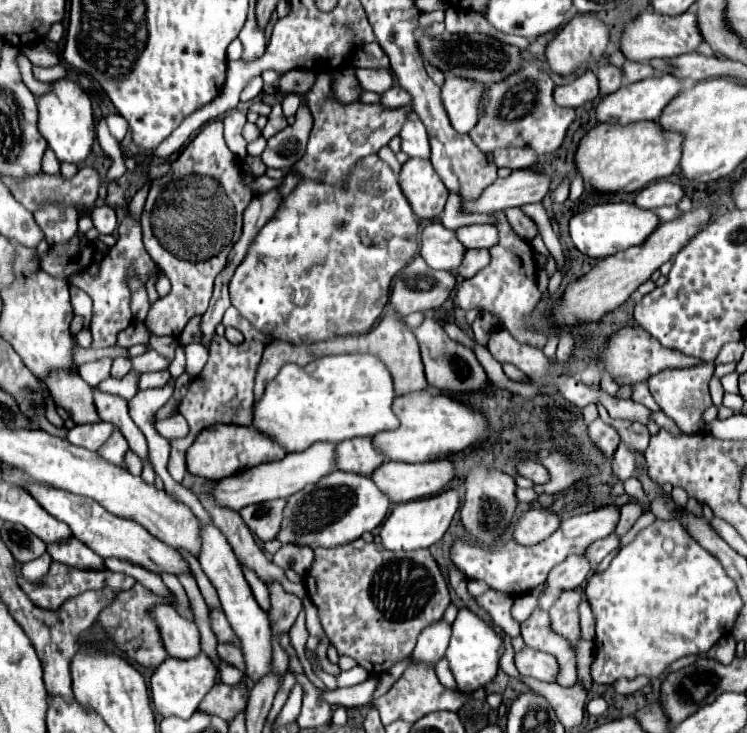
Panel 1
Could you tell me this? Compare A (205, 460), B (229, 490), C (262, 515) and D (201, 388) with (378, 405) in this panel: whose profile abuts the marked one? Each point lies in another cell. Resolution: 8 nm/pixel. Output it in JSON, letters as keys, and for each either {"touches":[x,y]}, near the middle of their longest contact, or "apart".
{"A":{"touches":[269,438]},"B":{"touches":[311,445]},"C":"apart","D":{"touches":[252,413]}}

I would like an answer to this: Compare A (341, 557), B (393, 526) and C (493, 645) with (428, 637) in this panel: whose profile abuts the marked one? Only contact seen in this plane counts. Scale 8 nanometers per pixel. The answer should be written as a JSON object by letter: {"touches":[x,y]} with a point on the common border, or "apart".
{"A":{"touches":[422,630]},"B":"apart","C":{"touches":[449,639]}}

